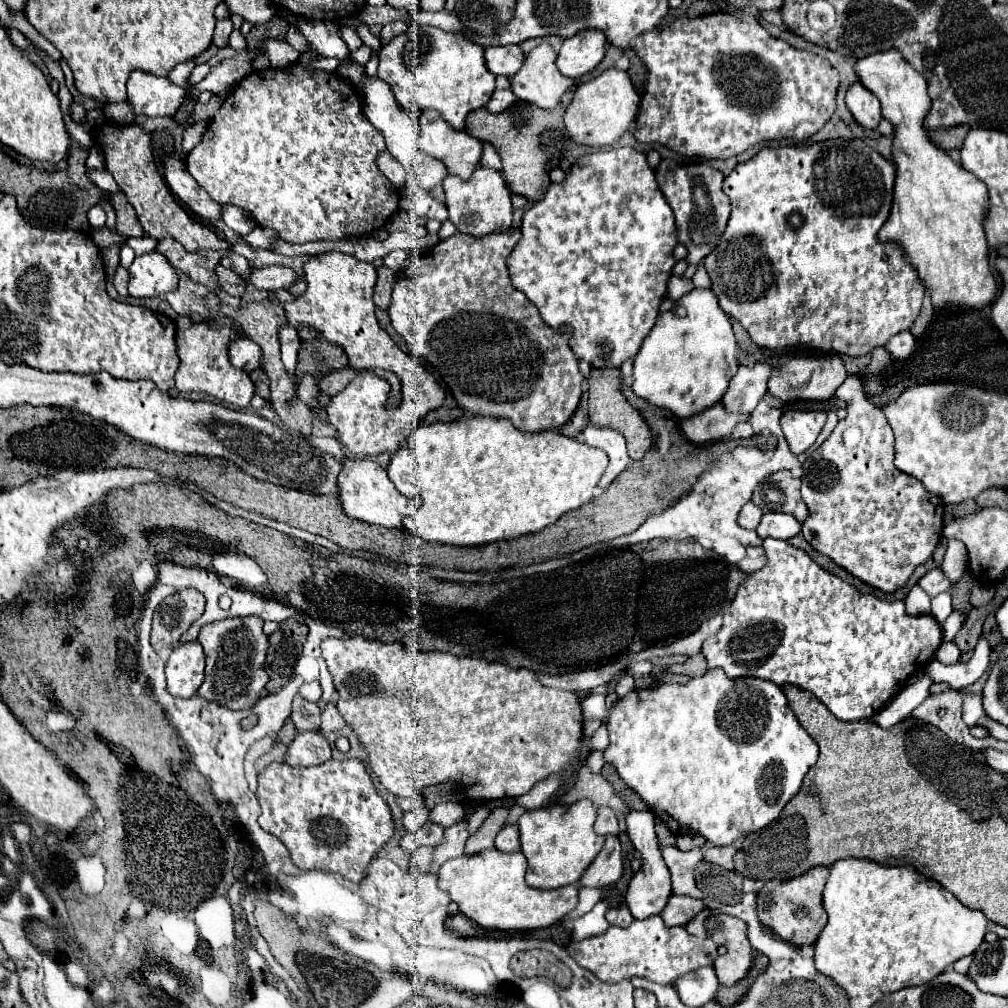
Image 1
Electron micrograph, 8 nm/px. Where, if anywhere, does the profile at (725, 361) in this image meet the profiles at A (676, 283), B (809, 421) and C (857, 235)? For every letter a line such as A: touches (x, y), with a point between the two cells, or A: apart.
A: touches (684, 294)
B: apart
C: touches (718, 302)

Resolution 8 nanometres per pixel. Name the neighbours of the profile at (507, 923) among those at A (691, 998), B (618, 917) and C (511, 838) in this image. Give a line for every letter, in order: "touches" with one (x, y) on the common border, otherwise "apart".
A: apart
B: apart
C: touches (506, 851)

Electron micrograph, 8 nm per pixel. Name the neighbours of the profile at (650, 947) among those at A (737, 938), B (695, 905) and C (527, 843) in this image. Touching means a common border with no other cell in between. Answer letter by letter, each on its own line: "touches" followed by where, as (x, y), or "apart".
A: touches (708, 938)
B: touches (668, 925)
C: apart

